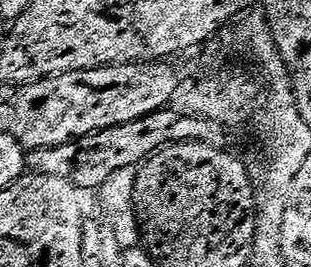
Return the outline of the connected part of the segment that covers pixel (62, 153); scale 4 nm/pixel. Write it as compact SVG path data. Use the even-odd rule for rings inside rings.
M162 111L140 117L131 123L123 123L119 127L100 129L98 133L89 133L86 137L78 137L76 141L55 147L30 149L25 154L25 168L30 174L67 179L67 183L82 191L97 191L103 183L107 183L107 175L115 175L115 171L123 171L123 167L137 169L167 145L179 141L202 141L205 145L220 146L225 136L226 130L210 117L177 117L173 121L169 111Z

